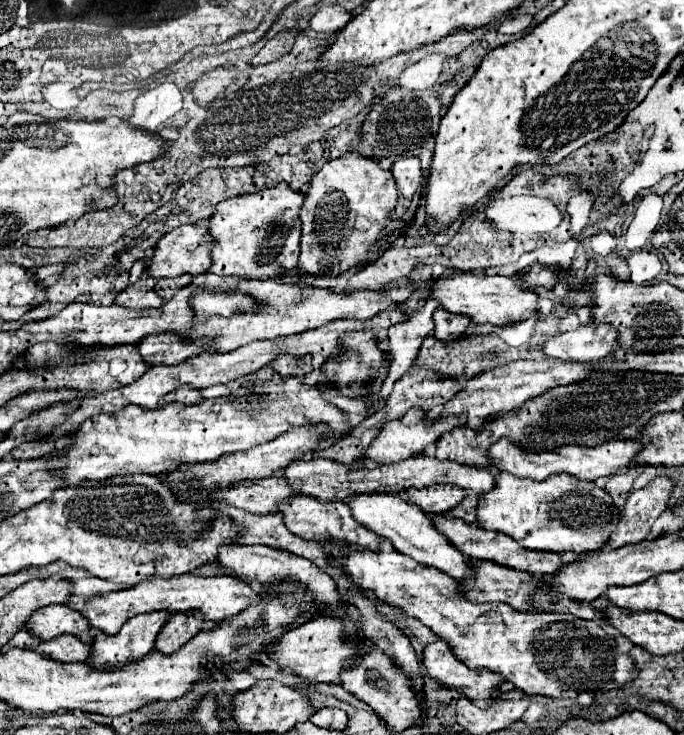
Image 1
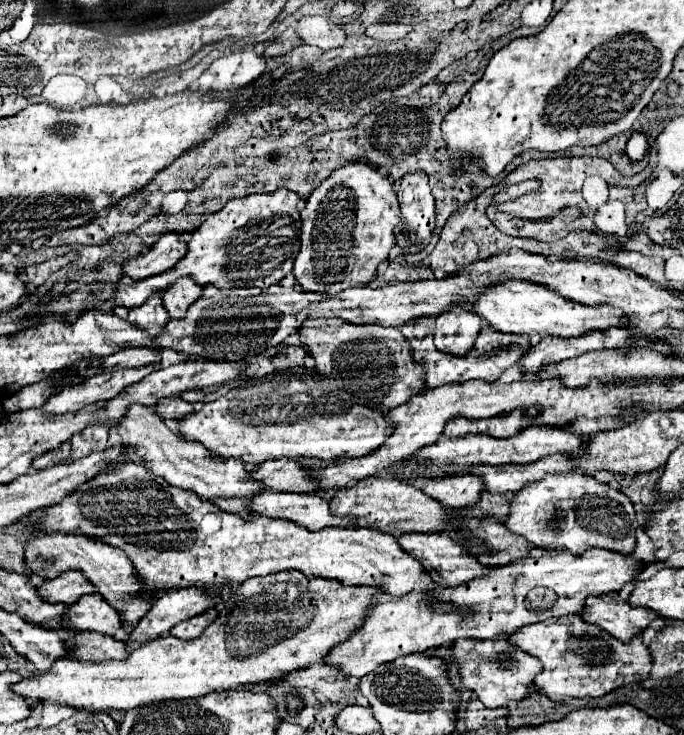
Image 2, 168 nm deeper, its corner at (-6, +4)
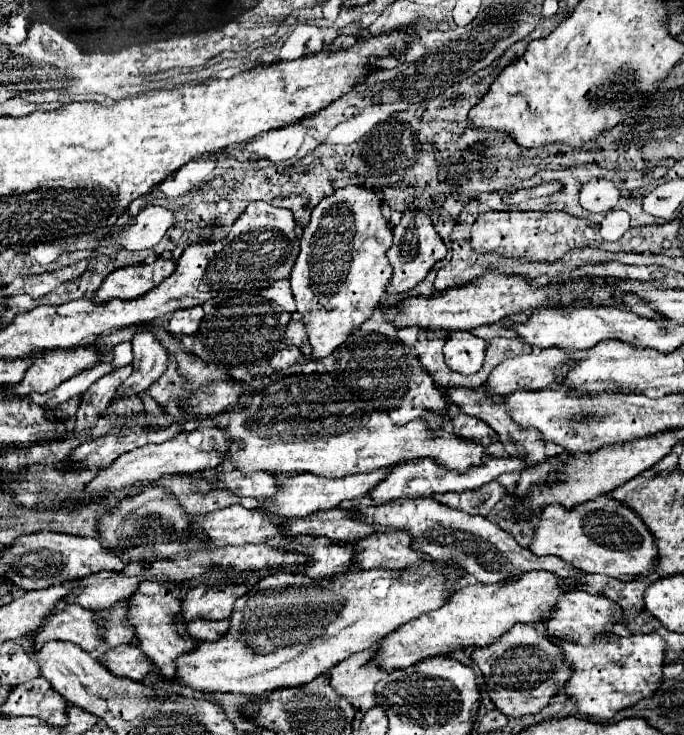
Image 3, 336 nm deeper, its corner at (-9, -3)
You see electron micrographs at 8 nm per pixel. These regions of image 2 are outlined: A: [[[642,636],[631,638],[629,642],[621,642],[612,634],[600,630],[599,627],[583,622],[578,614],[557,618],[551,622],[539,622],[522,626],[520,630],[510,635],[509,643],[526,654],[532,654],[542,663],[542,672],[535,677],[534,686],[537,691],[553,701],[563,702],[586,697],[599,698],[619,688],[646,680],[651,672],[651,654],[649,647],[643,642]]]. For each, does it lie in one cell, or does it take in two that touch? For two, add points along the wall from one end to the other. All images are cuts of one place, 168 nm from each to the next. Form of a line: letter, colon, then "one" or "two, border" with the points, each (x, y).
A: one

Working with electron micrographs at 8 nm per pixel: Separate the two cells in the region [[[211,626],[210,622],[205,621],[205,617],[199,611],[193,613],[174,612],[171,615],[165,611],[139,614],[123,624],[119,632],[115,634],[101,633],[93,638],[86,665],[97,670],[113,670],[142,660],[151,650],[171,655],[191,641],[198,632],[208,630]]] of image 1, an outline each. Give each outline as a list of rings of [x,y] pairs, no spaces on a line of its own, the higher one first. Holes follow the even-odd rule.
[[[155,611],[145,614],[139,614],[130,618],[126,624],[123,624],[119,632],[115,634],[101,633],[90,644],[90,653],[86,660],[86,665],[97,670],[113,670],[115,668],[124,668],[128,664],[133,664],[154,648],[154,640],[161,631],[161,627],[167,621],[169,613],[165,611]]]
[[[199,611],[193,613],[174,612],[169,615],[156,636],[153,650],[166,655],[174,654],[191,641],[198,632],[208,630],[211,626]]]

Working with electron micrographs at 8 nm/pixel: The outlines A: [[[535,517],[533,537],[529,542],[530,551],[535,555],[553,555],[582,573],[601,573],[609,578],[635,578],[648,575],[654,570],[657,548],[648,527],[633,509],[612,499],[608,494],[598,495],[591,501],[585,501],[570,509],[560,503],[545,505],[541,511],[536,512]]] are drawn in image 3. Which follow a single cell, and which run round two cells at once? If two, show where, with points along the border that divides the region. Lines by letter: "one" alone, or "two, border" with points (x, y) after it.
A: one

